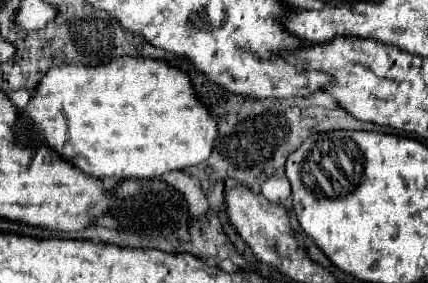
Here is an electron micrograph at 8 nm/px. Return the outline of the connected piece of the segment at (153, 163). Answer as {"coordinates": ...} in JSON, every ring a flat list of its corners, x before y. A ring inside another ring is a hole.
{"coordinates":[[142,56,114,58,96,68,72,64,50,68,36,96,20,112,34,126,38,140,96,178,160,178,172,170,186,170,208,160,216,140,216,120,198,98,190,74,166,60]]}

